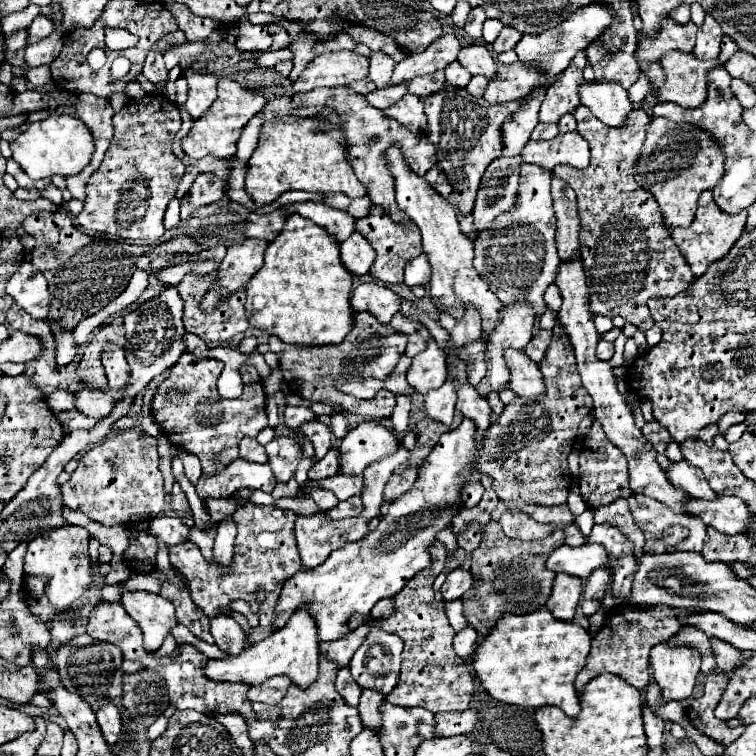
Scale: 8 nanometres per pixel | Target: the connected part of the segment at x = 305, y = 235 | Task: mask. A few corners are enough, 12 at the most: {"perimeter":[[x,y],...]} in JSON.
{"perimeter":[[301,214],[245,290],[251,326],[339,344],[353,274]]}

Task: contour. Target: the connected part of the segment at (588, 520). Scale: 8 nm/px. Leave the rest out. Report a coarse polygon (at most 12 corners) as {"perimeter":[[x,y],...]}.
{"perimeter":[[587,508],[575,516],[575,524],[589,536],[593,528],[593,512]]}

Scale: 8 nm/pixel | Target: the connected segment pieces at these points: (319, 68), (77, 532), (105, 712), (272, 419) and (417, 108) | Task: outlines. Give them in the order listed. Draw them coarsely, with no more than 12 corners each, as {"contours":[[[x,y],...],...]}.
{"contours":[[[351,50],[317,56],[293,84],[297,94],[347,86],[369,74]],[[73,524],[29,542],[25,574],[47,578],[57,610],[85,594],[89,532]],[[115,704],[97,712],[97,722],[111,746],[121,734],[121,716]],[[273,396],[266,397],[268,426],[276,428],[280,424],[278,406]],[[405,94],[385,110],[405,122],[409,130],[423,132],[427,116],[423,98]]]}

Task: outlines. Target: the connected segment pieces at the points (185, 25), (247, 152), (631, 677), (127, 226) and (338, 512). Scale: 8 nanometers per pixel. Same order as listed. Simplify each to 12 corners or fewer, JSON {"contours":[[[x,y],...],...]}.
{"contours":[[[171,2],[179,30],[189,42],[207,40],[219,20],[195,16],[185,4]],[[259,114],[245,126],[237,142],[241,162],[251,158],[263,120]],[[617,606],[591,642],[579,692],[611,672],[649,684],[653,644],[681,630],[669,606]],[[165,96],[113,116],[77,224],[133,244],[163,236],[185,174]],[[361,496],[339,502],[329,516],[361,516]]]}

